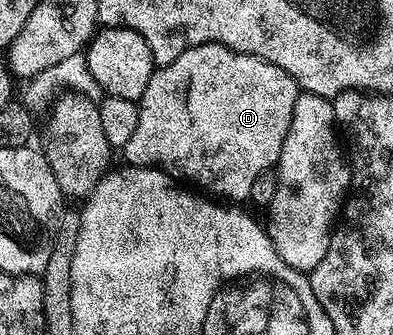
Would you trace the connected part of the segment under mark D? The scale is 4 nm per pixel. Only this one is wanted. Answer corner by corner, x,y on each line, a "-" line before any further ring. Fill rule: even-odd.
207,43
194,49
186,49
186,53
174,57
174,61
170,61
170,65
156,67
153,70
150,85
146,85
146,93
142,93
142,97
138,101
140,105
138,126
134,129
134,134
130,136
130,141
126,141
126,145
122,148
123,162
130,167
156,167
172,176
173,180
183,181
185,184
193,183
193,185
188,185
220,201
240,201
236,199
248,201
250,200
250,189
258,178
258,173
273,170
280,160
282,141
286,141
286,133
290,129
290,117
294,117
294,101
297,94
298,88
296,82
290,77
290,73
278,69
278,65
274,65
270,61
259,59
257,55
247,55
229,47
222,47
219,43

